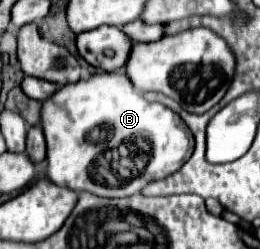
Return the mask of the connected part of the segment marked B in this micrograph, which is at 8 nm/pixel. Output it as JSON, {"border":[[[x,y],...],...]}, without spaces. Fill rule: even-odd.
{"border":[[[120,72],[92,74],[76,84],[66,84],[60,88],[60,92],[56,92],[56,96],[50,96],[46,102],[42,102],[40,124],[44,128],[48,146],[48,180],[56,186],[70,188],[74,192],[90,192],[102,198],[126,198],[140,194],[148,182],[160,180],[180,170],[194,152],[194,136],[180,114],[158,102],[148,102],[134,88],[130,78]]]}

